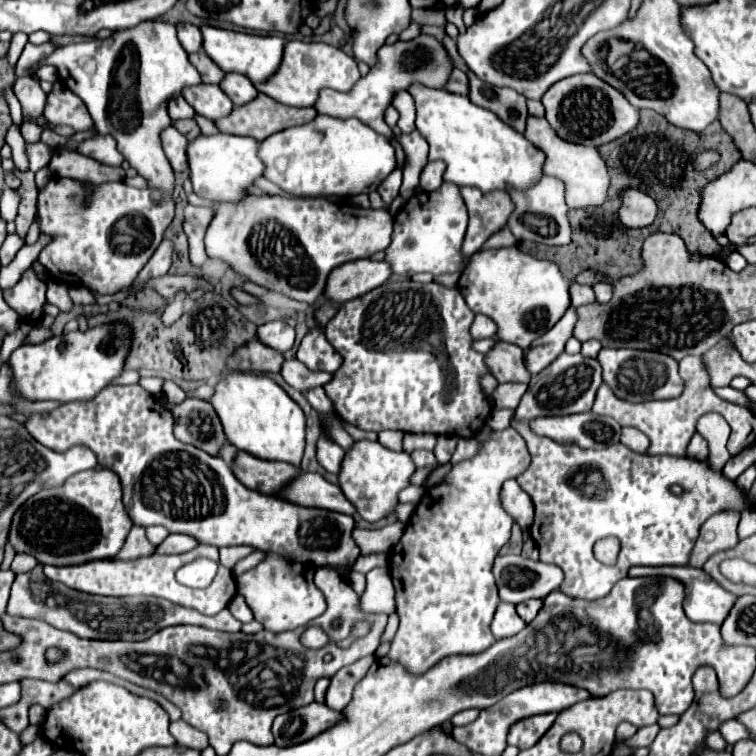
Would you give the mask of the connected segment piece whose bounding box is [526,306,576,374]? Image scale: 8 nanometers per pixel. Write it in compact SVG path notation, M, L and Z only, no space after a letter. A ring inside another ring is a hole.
M570 306L568 312L558 320L558 324L552 330L548 330L544 336L540 336L534 342L534 346L526 350L526 366L530 374L538 374L564 352L564 344L572 336L574 324L576 324L576 314L574 308Z

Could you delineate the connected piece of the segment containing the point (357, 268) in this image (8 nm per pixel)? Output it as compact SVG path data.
M368 258L352 260L332 270L324 288L324 296L326 300L342 304L342 302L360 298L366 292L382 286L390 274L392 270L384 260L380 262L374 262Z

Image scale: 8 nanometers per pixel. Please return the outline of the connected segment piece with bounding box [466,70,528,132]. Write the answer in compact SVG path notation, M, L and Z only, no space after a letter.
M470 70L466 74L468 74L468 86L470 86L468 98L476 106L482 106L494 112L502 122L512 126L516 132L524 132L526 118L528 118L526 98L512 88L488 86L486 82L480 82L476 74L472 74Z

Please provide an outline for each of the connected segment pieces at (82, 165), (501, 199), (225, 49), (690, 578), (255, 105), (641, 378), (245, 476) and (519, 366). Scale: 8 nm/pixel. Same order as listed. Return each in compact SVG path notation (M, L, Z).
M58 150L52 160L50 160L50 170L58 176L68 176L68 178L74 178L74 180L82 180L82 182L92 182L92 184L102 184L104 180L106 182L114 182L114 180L124 180L124 170L122 168L112 168L112 166L104 166L92 158L86 158L84 154L78 154L78 152L68 152L68 150Z
M462 186L460 194L470 212L470 222L468 222L468 232L462 244L462 254L472 256L490 238L490 234L506 226L506 220L514 204L504 190L494 190L492 194L484 194L482 190L476 190L474 186Z
M200 26L202 30L202 48L204 52L224 70L224 72L238 72L248 76L254 84L268 80L280 66L282 50L284 50L284 38L280 36L260 36L260 34L244 34L244 32L232 32L222 30L214 26Z
M633 566L628 571L629 577L671 577L680 580L686 586L686 600L684 600L684 612L692 622L712 622L712 624L722 624L724 618L728 616L728 610L732 610L736 596L728 594L718 582L708 578L702 568L692 568L692 566Z
M258 94L256 100L234 108L232 114L218 118L214 124L224 134L250 136L262 142L274 132L308 124L314 118L316 118L314 108L292 108L272 100L266 94Z
M602 348L596 360L602 366L602 380L620 400L644 402L658 398L676 398L682 392L682 380L678 376L678 362L670 356L646 350L630 348Z
M236 452L232 470L244 486L258 490L262 494L276 494L294 476L300 474L298 468L294 468L286 462L260 460L248 452Z
M494 338L494 348L484 354L486 366L490 374L502 384L502 382L530 382L530 374L524 366L524 352L522 348L496 340Z

